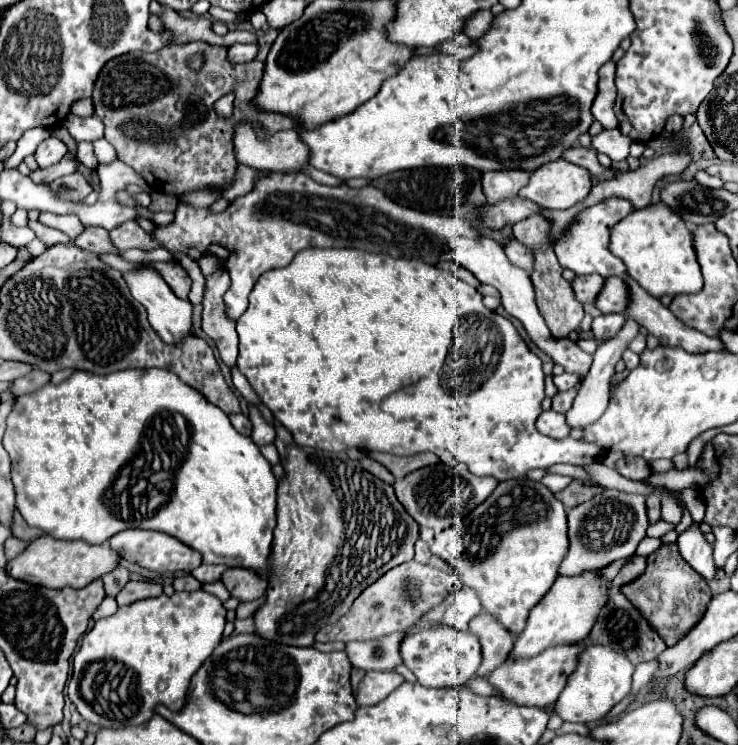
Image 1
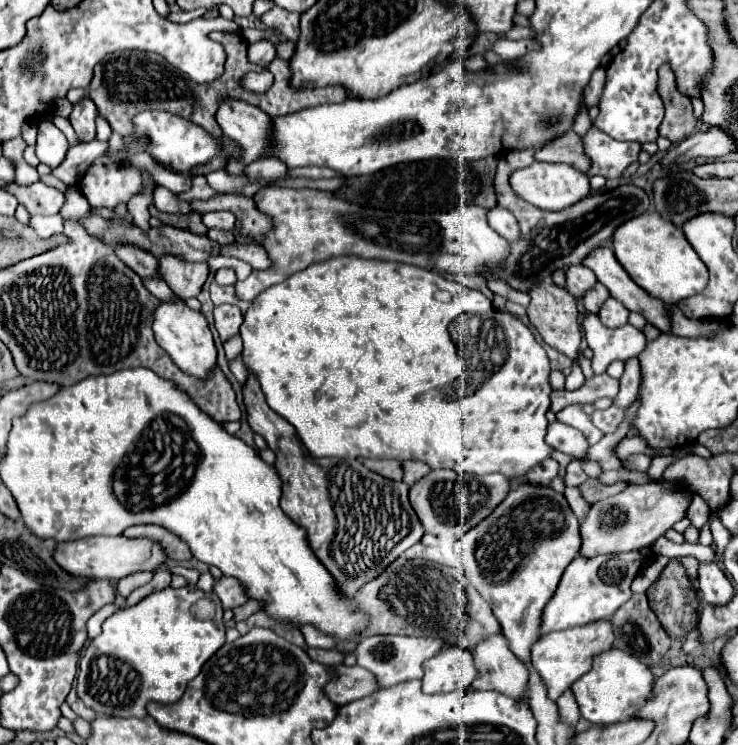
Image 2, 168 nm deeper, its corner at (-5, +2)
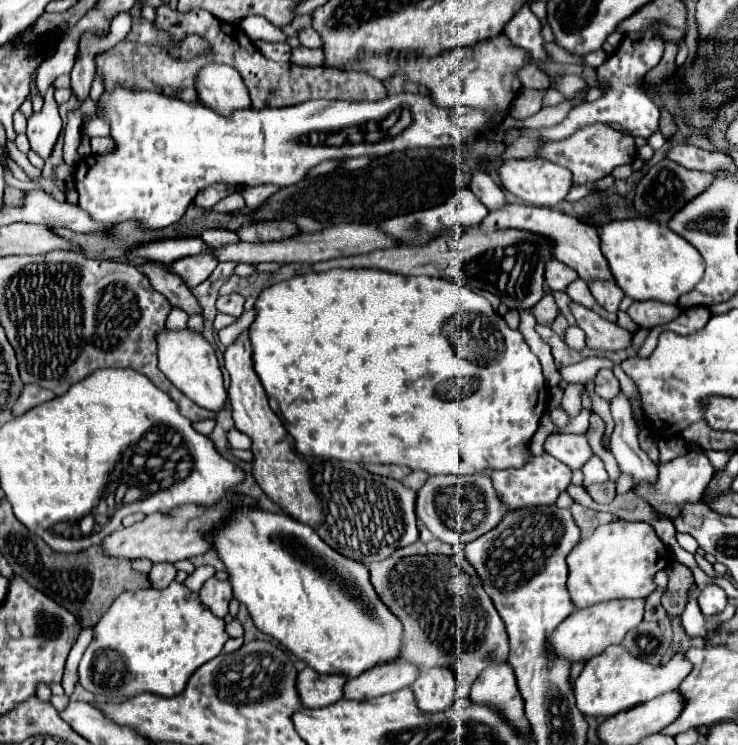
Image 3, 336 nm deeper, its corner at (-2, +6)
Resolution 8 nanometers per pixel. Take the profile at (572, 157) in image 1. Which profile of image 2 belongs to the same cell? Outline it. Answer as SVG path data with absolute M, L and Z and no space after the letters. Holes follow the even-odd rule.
M572 130L564 138L556 138L556 142L550 142L550 146L544 146L544 150L538 150L534 158L546 160L546 162L568 162L570 166L582 172L588 172L592 166L592 160L584 152L582 138Z

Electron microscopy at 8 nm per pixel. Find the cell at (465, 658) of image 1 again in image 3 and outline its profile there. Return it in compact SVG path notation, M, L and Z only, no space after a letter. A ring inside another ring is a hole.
M433 668L419 674L411 684L419 710L427 714L437 714L447 710L453 704L455 696L455 678L449 668Z

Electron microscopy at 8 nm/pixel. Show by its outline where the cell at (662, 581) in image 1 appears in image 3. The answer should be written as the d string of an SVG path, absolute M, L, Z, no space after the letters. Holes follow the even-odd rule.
M679 562L667 566L665 572L669 574L669 586L663 594L663 606L665 610L669 610L669 616L681 616L689 600L689 590L695 584L693 574L687 566Z

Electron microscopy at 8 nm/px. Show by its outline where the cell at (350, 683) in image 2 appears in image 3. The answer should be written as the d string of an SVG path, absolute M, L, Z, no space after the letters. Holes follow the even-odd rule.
M305 668L297 674L295 688L305 708L321 708L341 700L345 682L345 678L321 678L321 674L313 674L313 670Z

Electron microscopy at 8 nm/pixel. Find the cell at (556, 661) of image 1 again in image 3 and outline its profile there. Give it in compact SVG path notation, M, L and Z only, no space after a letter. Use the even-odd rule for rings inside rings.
M617 598L575 610L565 622L561 622L561 628L553 632L551 646L557 656L563 656L569 662L589 660L601 654L607 646L621 644L625 634L641 624L643 614L645 614L645 598Z

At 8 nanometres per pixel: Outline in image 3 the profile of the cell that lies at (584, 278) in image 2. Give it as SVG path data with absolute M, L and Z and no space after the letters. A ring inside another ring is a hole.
M549 260L545 264L545 286L553 292L565 290L565 286L569 286L569 282L573 282L577 278L579 278L579 274L573 268L565 266L563 262Z

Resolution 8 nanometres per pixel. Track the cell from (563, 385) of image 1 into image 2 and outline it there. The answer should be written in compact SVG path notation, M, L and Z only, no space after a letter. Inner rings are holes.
M590 314L584 316L582 326L588 346L594 350L592 358L594 374L604 374L612 360L626 360L638 356L646 346L644 334L630 324L612 330L602 326L596 314Z

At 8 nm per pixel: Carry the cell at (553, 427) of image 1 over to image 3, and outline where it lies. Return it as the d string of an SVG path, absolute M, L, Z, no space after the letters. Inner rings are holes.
M551 434L545 440L545 450L565 462L571 470L581 470L593 456L585 434Z

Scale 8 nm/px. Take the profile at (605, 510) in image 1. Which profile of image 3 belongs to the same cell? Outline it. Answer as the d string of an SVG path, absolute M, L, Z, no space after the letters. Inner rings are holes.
M691 444L687 448L687 454L685 456L679 456L675 458L673 462L667 462L667 464L661 464L659 466L659 478L657 478L657 484L655 486L637 486L635 492L641 494L647 502L651 502L661 514L667 514L669 518L673 518L673 514L677 514L677 510L681 510L681 506L685 502L699 502L707 484L711 482L713 474L715 474L715 468L711 466L709 458L705 456L705 450L699 446L699 444Z

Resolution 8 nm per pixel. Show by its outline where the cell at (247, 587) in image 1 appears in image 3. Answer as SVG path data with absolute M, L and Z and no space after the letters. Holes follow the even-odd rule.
M213 576L203 584L203 588L199 592L199 598L215 616L223 618L223 616L227 616L227 606L229 606L229 600L233 598L231 584L221 582Z

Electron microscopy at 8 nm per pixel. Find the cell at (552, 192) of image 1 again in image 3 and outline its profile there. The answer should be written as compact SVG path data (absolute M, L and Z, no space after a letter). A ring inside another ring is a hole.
M525 158L525 160L507 160L497 168L497 174L501 178L501 186L511 192L513 196L517 196L519 200L523 200L525 204L533 204L533 206L557 206L559 202L565 200L569 188L571 188L571 174L569 170L565 170L565 166L553 164L553 162L545 162L539 158Z

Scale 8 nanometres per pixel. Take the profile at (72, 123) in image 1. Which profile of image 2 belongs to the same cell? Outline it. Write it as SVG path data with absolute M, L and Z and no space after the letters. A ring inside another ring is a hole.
M86 98L86 100L82 100L80 104L74 106L68 120L72 122L80 142L94 140L94 136L96 136L96 118L98 118L98 110L96 110L96 106L90 98Z

